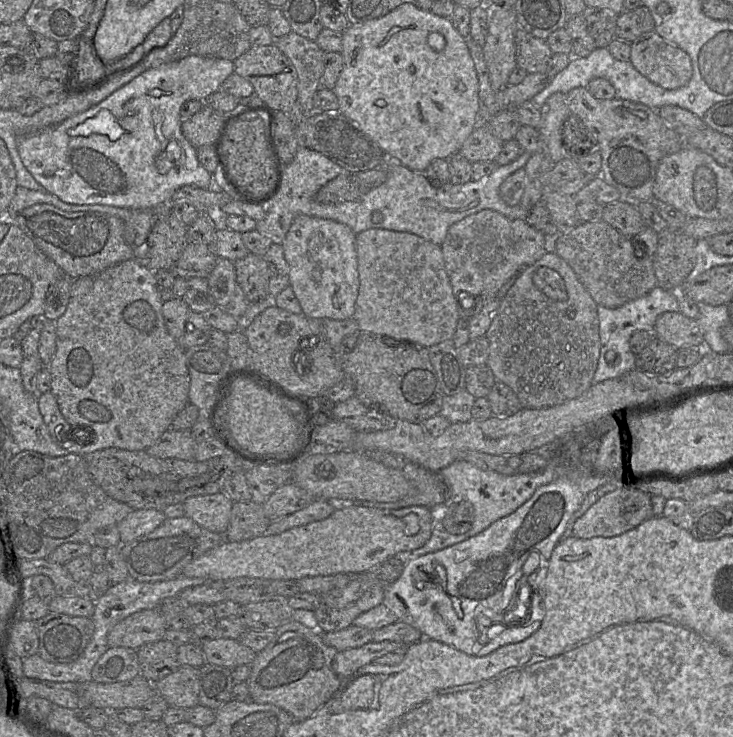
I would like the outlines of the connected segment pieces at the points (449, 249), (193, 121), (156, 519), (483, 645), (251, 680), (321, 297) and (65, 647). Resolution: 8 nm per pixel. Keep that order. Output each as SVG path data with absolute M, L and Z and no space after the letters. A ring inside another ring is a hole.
M491 209L468 215L451 225L440 247L460 318L473 318L480 312L485 301L495 297L510 278L542 257L545 254L544 241L545 235L531 227L525 219L509 219Z
M204 104L192 116L183 119L181 131L195 148L209 145L214 148L225 121L223 114Z
M140 509L132 510L118 524L121 544L129 543L145 534L152 532L165 521L163 510Z
M566 476L540 486L516 511L495 521L479 534L409 560L399 578L386 585L383 603L395 613L398 621L418 629L423 638L445 643L469 655L483 656L501 646L525 640L542 623L549 559L584 496L577 484ZM523 575L526 575L526 585L521 583L519 586ZM530 587L535 587L535 594L530 593Z
M293 619L275 630L273 640L260 652L250 665L247 685L250 700L273 704L288 713L295 721L313 716L339 689L341 678L332 668L337 654L334 647L324 643L317 629L310 629Z
M308 215L293 220L282 247L289 266L289 285L308 318L353 318L359 290L356 235L347 225L334 220Z
M50 612L35 621L39 636L38 653L53 663L75 661L89 644L93 633L92 618Z

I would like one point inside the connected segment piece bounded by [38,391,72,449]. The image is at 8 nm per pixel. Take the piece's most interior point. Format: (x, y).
(59, 429)

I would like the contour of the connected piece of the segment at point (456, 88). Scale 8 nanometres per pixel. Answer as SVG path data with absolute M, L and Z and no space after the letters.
M402 4L381 18L369 20L360 25L350 25L342 34L341 55L343 68L333 89L339 102L338 111L373 139L391 162L400 163L412 171L423 173L433 160L449 160L458 154L465 140L481 123L479 81L475 65L467 46L467 38L456 30L450 18L440 17L431 11L419 9L413 4Z

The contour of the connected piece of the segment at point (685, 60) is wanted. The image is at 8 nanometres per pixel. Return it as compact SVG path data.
M655 31L631 43L630 62L644 77L667 90L687 85L693 74L690 56Z

